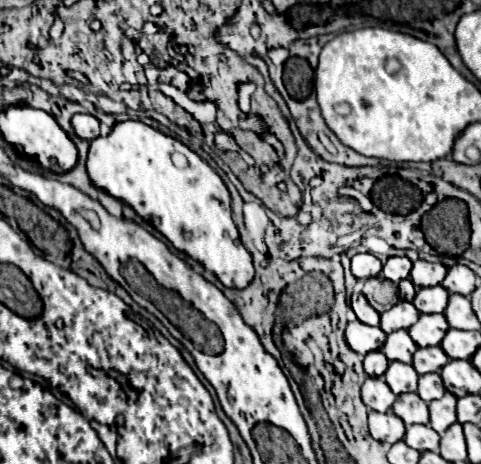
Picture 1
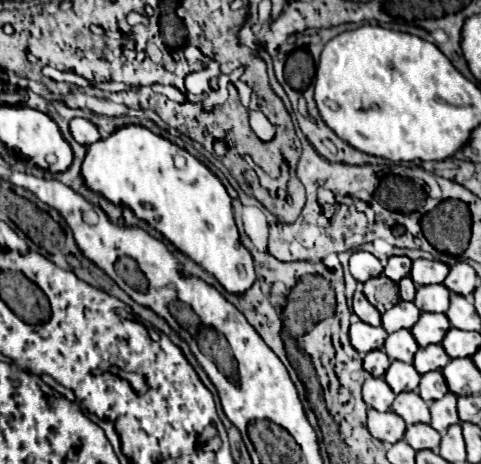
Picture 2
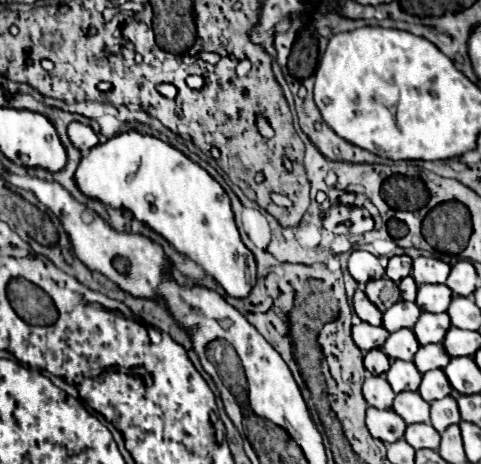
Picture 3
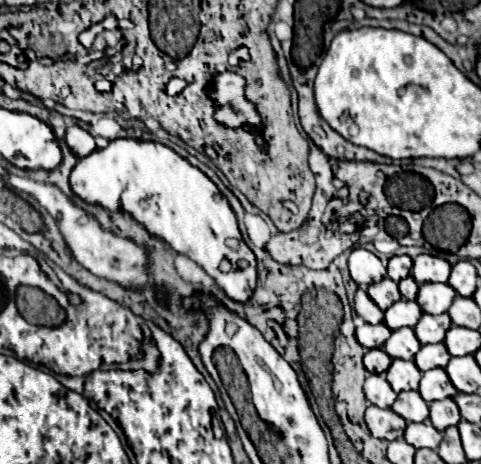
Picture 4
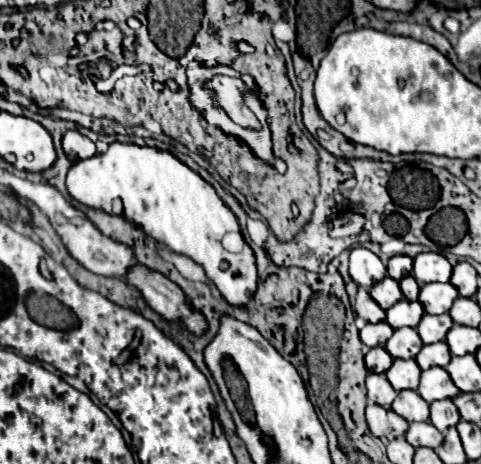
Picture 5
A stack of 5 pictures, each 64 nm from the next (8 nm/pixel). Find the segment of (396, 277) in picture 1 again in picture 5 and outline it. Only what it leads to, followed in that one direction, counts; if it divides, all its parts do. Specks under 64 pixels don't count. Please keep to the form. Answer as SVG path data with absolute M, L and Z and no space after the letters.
M394 256L388 262L388 276L394 280L402 280L412 272L412 258L410 256Z

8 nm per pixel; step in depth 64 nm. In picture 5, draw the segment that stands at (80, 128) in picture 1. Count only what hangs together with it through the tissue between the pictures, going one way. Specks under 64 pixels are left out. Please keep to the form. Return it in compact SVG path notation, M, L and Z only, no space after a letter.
M68 130L62 138L62 146L64 146L64 152L66 156L72 160L72 162L78 162L78 160L84 160L84 158L90 158L96 154L96 146L94 142L80 134L78 130Z

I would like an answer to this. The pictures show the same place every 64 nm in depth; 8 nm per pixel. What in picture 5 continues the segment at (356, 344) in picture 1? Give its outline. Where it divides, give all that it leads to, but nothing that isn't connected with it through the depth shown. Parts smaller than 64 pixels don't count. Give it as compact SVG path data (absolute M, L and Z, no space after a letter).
M380 322L380 324L364 324L362 328L360 328L360 340L366 344L366 346L370 346L370 348L374 348L374 346L384 346L386 344L386 340L392 336L392 326L388 324L388 322Z

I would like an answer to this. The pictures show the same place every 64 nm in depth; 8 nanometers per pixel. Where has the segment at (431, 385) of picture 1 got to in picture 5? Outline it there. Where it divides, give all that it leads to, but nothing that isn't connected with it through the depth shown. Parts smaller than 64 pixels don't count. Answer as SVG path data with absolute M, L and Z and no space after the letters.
M436 366L436 368L428 368L422 372L418 394L426 402L434 402L434 400L444 400L444 398L454 398L460 394L460 390L456 388L456 384L448 376L448 372L444 368Z

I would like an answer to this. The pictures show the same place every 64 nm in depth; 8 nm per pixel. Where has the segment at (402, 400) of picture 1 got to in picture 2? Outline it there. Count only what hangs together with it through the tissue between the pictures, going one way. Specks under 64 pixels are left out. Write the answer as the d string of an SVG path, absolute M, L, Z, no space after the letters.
M400 392L392 404L392 412L396 412L408 426L410 424L430 424L428 404L416 392Z

